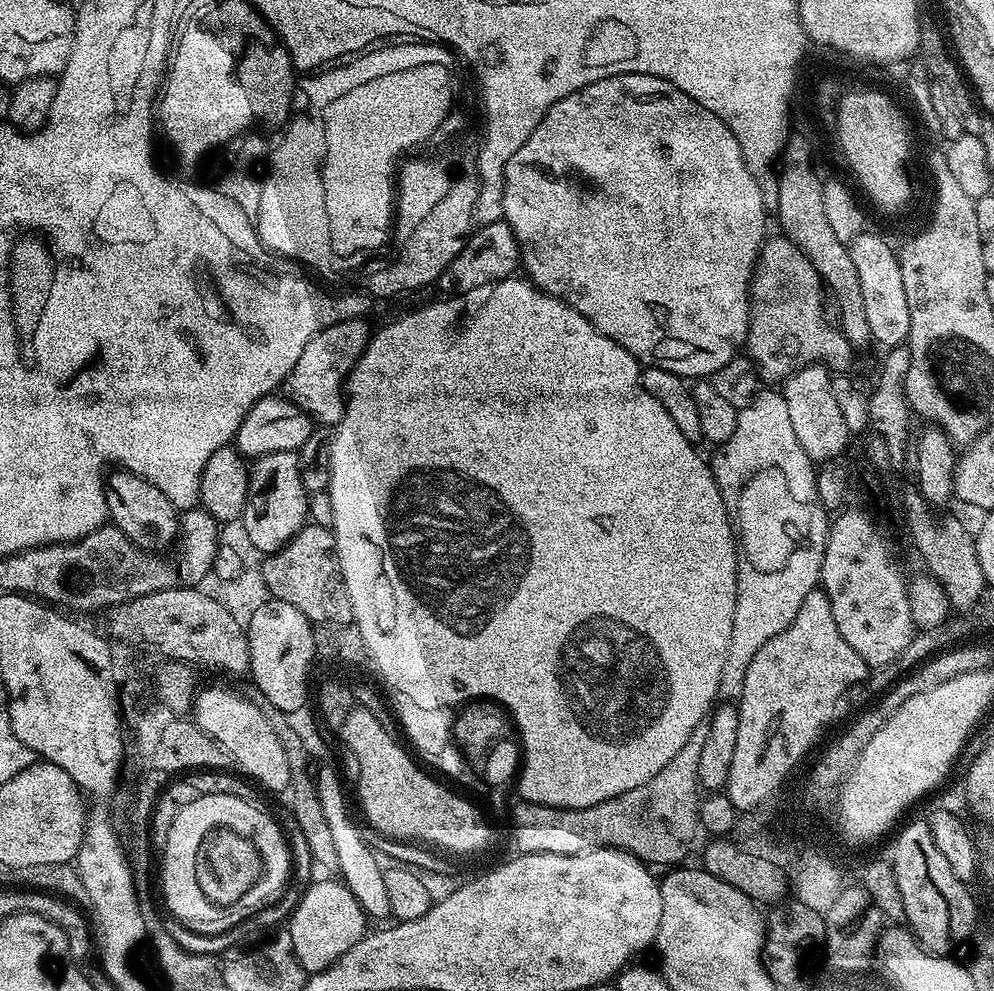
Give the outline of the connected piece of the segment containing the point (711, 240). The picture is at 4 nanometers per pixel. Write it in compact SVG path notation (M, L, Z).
M627 72L621 76L602 78L598 82L590 82L590 86L582 86L582 90L578 90L566 98L554 102L554 106L550 106L550 110L546 110L546 114L540 125L534 130L534 134L530 134L530 138L526 138L526 142L522 142L522 146L518 146L518 150L514 150L514 154L504 163L504 215L502 219L504 223L510 226L510 230L520 247L523 275L540 291L547 292L548 295L556 297L564 304L569 304L578 314L585 316L597 330L606 334L606 338L618 342L618 346L622 346L626 350L630 350L630 354L636 357L641 365L670 370L685 378L691 378L691 376L696 376L692 378L711 378L722 366L726 366L726 362L733 360L745 347L748 338L748 282L754 261L760 254L760 245L766 239L764 211L766 211L766 205L764 195L760 190L757 173L751 172L746 166L746 162L742 158L742 150L738 146L738 138L734 138L734 134L726 126L726 122L722 122L722 118L707 112L701 104L694 102L694 98L690 98L682 90L678 90L678 86L650 74Z

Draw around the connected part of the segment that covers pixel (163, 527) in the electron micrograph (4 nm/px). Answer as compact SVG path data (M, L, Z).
M112 470L104 478L104 501L111 523L142 551L160 554L163 548L171 549L175 545L178 539L178 508L173 500L162 494L162 490L158 490L158 486L130 472Z

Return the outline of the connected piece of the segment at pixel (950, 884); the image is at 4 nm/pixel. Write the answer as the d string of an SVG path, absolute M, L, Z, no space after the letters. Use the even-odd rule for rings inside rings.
M916 820L898 832L890 863L894 878L898 878L898 890L902 890L907 927L927 952L936 956L955 953L955 948L971 934L976 924L976 900L968 893L969 885L957 878L954 870L950 870L950 862L946 862L938 846L934 846L931 823Z

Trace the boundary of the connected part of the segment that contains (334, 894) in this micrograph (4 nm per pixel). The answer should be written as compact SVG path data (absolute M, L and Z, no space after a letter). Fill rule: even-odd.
M340 880L309 883L307 887L304 897L291 909L286 935L292 940L292 949L305 973L311 974L334 966L354 942L366 935L366 917L358 898Z

